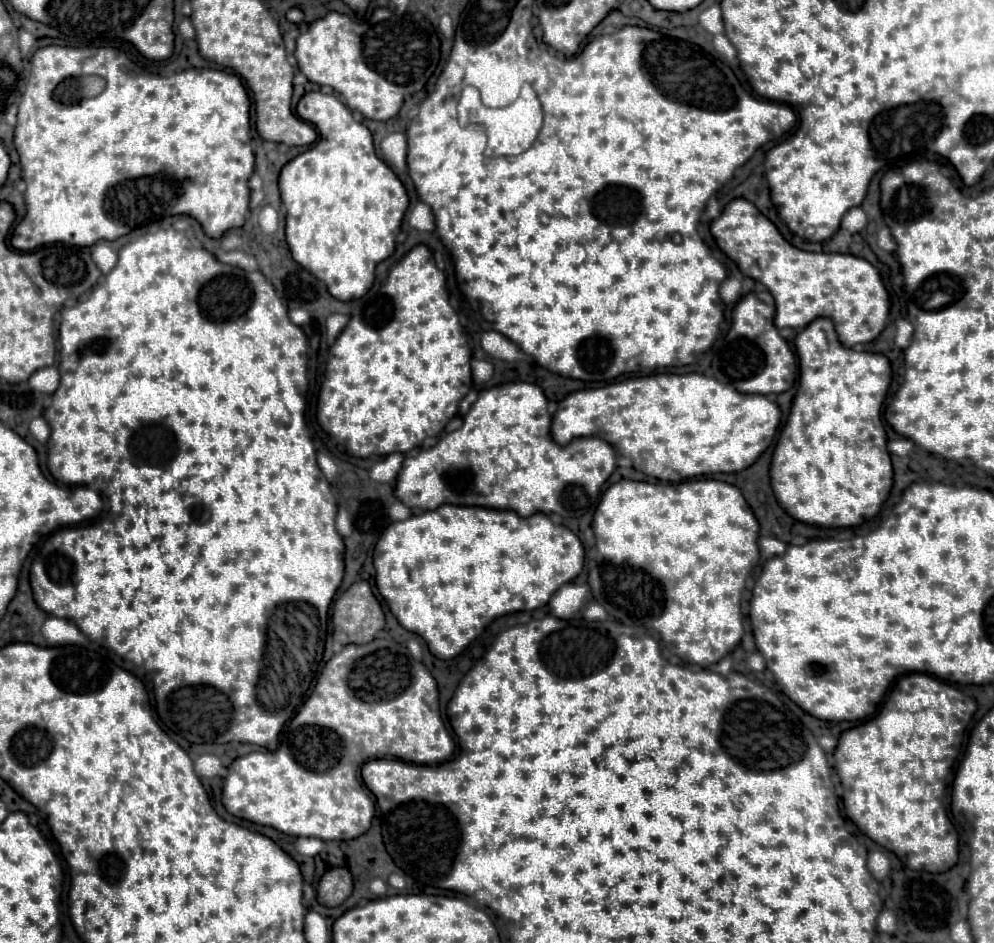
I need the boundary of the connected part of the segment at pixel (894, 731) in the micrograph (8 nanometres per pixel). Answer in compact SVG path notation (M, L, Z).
M907 674L897 680L895 688L887 696L887 704L883 704L875 718L845 730L843 742L839 738L833 758L843 786L843 804L847 816L865 836L897 854L911 870L937 874L947 872L957 864L959 834L941 800L947 788L947 778L961 752L963 730L971 722L975 710L975 700L947 682L941 682L929 674Z

